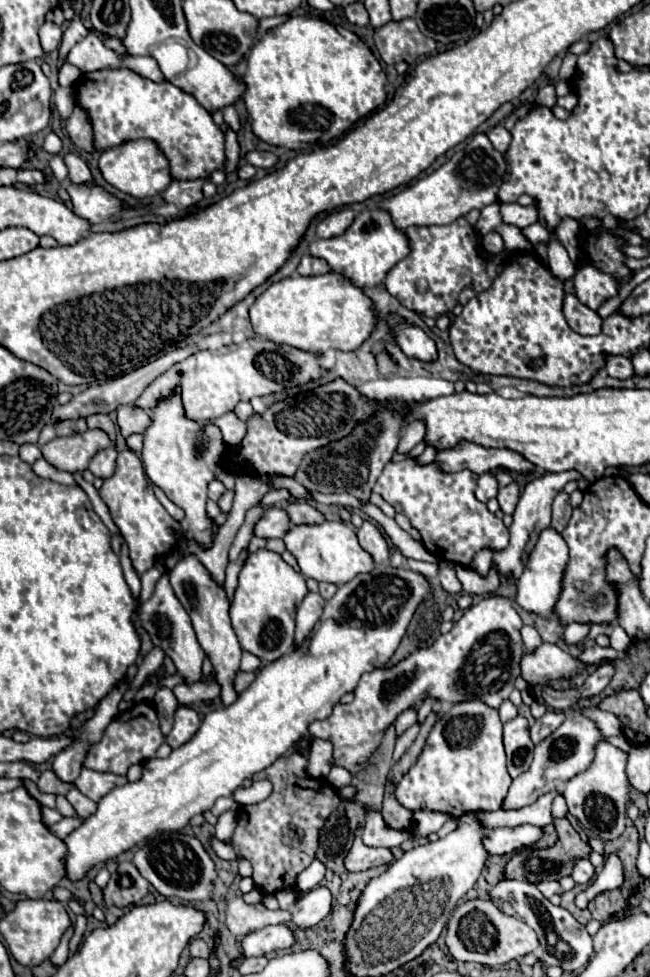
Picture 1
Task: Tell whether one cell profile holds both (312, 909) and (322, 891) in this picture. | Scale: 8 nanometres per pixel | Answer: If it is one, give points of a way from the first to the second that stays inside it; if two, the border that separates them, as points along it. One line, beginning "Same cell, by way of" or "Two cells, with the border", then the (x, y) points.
Same cell, by way of (319, 900)

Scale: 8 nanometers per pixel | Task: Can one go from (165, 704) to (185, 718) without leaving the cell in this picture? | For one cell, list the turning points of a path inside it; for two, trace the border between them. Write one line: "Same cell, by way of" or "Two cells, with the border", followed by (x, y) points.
Two cells, with the border (166, 735), (169, 735), (171, 733), (174, 724), (175, 714), (182, 705)

